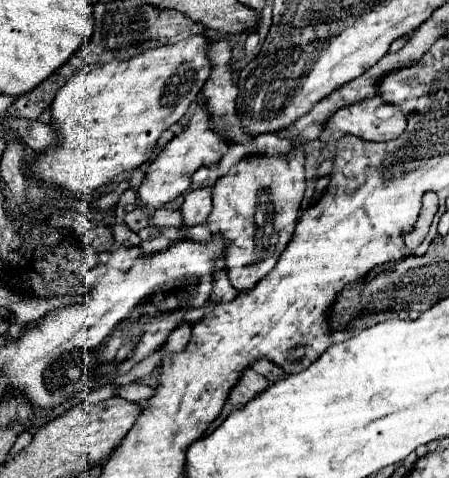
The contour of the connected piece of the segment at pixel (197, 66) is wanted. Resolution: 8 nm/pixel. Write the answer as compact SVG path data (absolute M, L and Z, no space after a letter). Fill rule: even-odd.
M193 35L181 43L153 47L145 51L145 55L135 55L133 59L113 59L87 75L73 75L73 79L57 91L51 105L51 125L61 131L61 143L53 151L39 155L39 159L31 165L33 175L51 187L59 185L67 191L89 195L121 171L129 171L151 159L155 155L153 151L159 135L185 115L187 107L197 101L205 81L209 79L211 61L207 49L207 39L203 35Z

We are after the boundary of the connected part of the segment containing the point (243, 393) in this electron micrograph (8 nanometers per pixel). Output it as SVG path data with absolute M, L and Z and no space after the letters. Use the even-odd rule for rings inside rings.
M247 367L241 373L241 379L233 385L233 391L229 393L229 403L239 407L243 403L247 403L249 399L253 399L259 391L263 391L267 387L267 379L263 375L259 375L257 371L253 371L251 367Z

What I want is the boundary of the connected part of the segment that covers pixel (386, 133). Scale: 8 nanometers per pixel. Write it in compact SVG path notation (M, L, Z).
M379 97L345 105L323 123L325 129L351 133L365 141L391 141L405 131L405 125L405 115Z

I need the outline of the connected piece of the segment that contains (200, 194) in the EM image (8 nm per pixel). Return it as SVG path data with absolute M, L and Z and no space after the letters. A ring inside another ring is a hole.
M211 187L193 189L185 195L185 201L181 205L185 225L205 223L209 217L209 211L211 211Z

